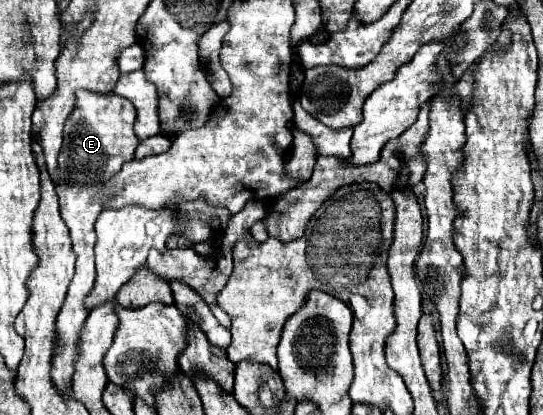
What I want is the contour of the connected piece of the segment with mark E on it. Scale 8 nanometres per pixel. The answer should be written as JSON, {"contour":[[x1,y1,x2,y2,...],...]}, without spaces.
{"contour":[[86,89,76,91,76,107,64,125,64,145,58,155,58,181,56,193,60,199,60,213,64,223,68,225,74,253,78,255,76,261,76,275,68,287,66,301,58,313,56,327,58,327,58,349,52,365,52,379,60,391,72,381,74,373,74,357,78,345,78,333,88,317,88,309,84,307,84,297,92,291,96,271,94,271,94,221,102,211,100,203,92,203,94,197,100,193,104,183,112,179,126,161,134,159,134,151,138,147,138,139,132,131,136,119,134,105,116,95,116,93,92,93]]}

